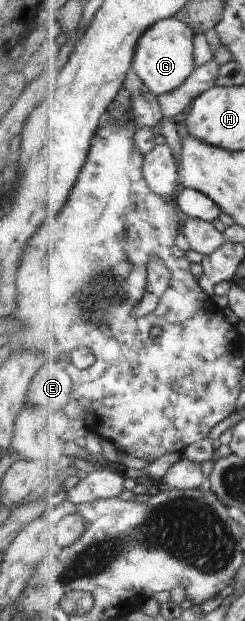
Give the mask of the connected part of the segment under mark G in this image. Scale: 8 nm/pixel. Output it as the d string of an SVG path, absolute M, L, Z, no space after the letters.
M173 17L158 22L139 41L134 69L158 97L182 87L194 75L198 68L195 58L195 36L196 32L189 23Z

